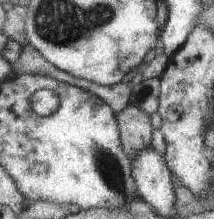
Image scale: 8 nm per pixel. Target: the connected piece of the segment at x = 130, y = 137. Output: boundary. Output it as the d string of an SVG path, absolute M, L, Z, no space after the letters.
M130 104L127 109L116 115L125 153L135 157L141 149L149 149L153 141L153 123L149 114Z

